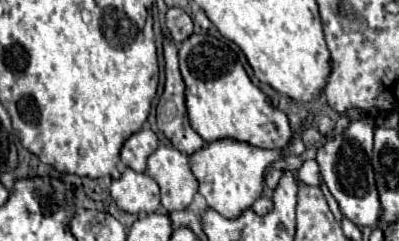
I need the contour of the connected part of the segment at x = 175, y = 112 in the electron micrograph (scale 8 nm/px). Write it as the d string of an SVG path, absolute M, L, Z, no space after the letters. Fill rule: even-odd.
M165 40L165 88L157 104L157 128L171 140L171 144L185 152L193 154L205 142L191 128L185 108L185 84L179 74L177 48L171 40Z

